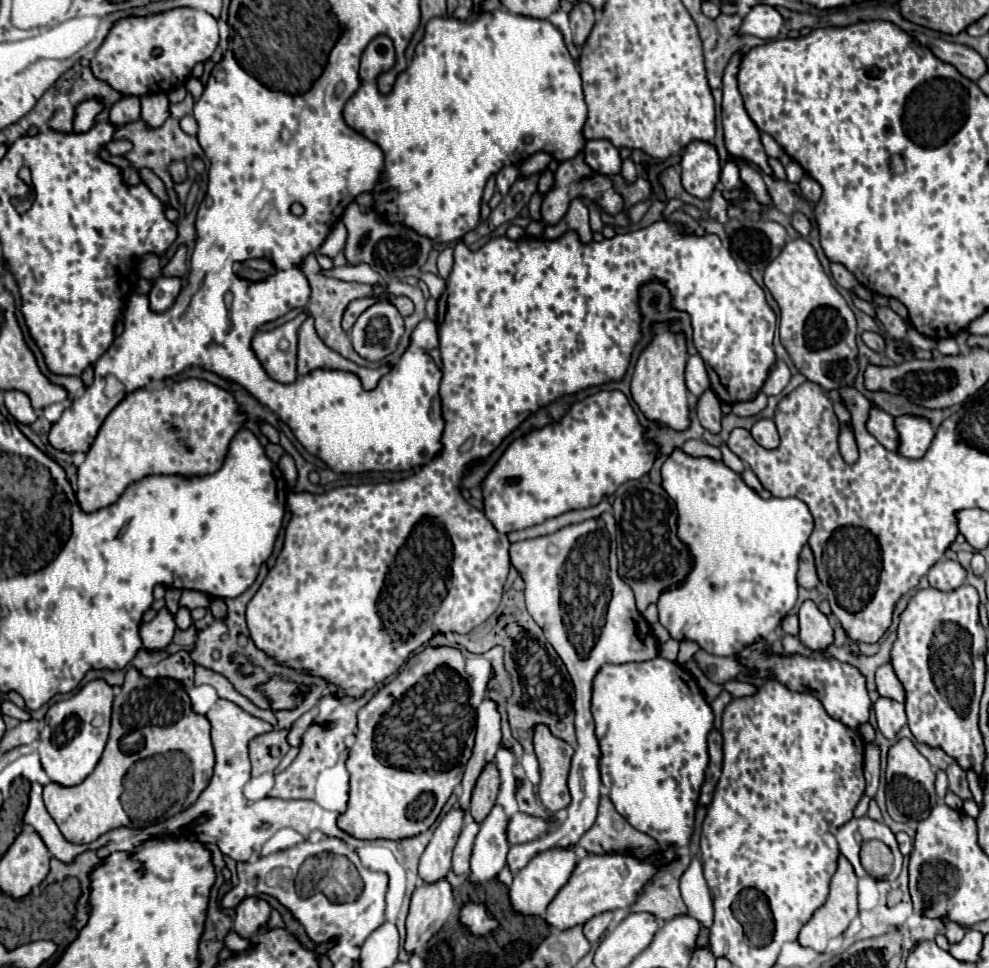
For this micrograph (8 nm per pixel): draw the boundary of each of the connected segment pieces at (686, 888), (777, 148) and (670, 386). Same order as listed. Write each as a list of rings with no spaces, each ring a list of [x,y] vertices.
[[[697,858],[689,864],[689,868],[681,876],[681,896],[687,904],[689,916],[695,918],[703,928],[711,928],[713,900],[703,876],[703,866]]]
[[[761,132],[761,142],[768,157],[780,159],[784,154],[781,146],[770,135]]]
[[[653,322],[653,340],[641,352],[633,380],[631,380],[631,396],[643,410],[649,420],[655,420],[673,430],[685,430],[689,426],[689,406],[687,406],[687,386],[685,386],[685,362],[687,362],[687,340],[681,332],[671,332],[669,324]]]

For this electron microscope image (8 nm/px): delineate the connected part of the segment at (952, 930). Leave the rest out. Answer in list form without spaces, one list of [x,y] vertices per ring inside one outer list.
[[[943,918],[943,922],[945,922],[945,926],[947,926],[947,940],[949,940],[949,944],[957,944],[957,942],[961,942],[963,940],[963,936],[965,936],[965,930],[959,926],[959,924],[955,924],[955,922],[951,922],[951,920],[947,920],[947,918]]]

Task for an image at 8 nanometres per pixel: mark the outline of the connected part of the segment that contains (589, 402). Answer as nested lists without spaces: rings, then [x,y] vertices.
[[[601,390],[583,398],[581,402],[575,402],[559,422],[535,428],[529,434],[515,438],[505,448],[497,464],[481,482],[483,512],[493,522],[497,532],[509,534],[511,530],[523,530],[541,524],[547,518],[555,518],[569,510],[595,506],[605,496],[611,496],[623,482],[645,476],[655,462],[657,450],[657,444],[645,442],[643,426],[627,396],[621,390]]]

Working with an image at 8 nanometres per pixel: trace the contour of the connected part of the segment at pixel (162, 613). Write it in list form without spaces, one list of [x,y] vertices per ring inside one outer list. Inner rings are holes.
[[[161,608],[157,612],[157,616],[149,622],[149,624],[141,624],[141,640],[143,640],[143,646],[147,650],[153,650],[153,648],[163,648],[171,642],[173,638],[173,632],[175,632],[175,616],[167,610],[167,608]]]

